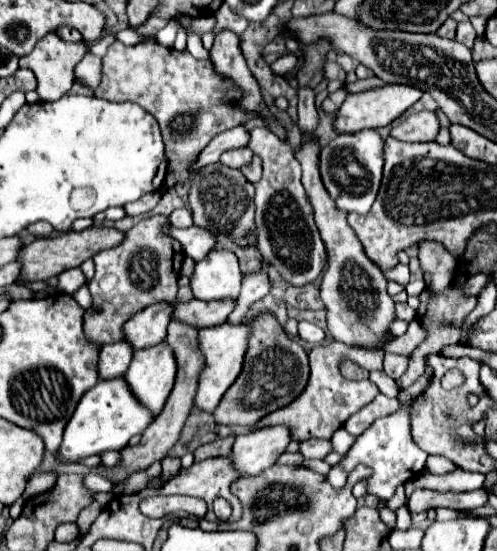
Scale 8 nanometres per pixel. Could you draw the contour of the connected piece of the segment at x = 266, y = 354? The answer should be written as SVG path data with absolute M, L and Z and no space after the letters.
M265 312L257 320L249 322L253 336L249 338L249 352L245 356L245 368L235 384L225 392L221 404L215 408L215 420L219 424L243 424L255 426L267 414L291 404L309 382L309 360L303 346L289 340L273 314Z

